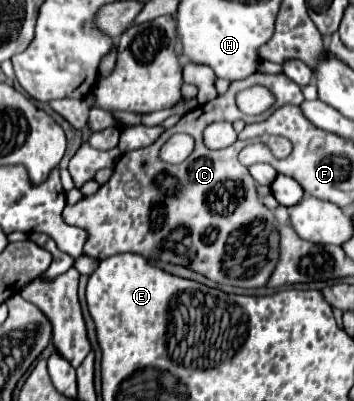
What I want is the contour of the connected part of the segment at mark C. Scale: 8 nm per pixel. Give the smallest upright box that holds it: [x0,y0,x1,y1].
[62,72,302,288]

